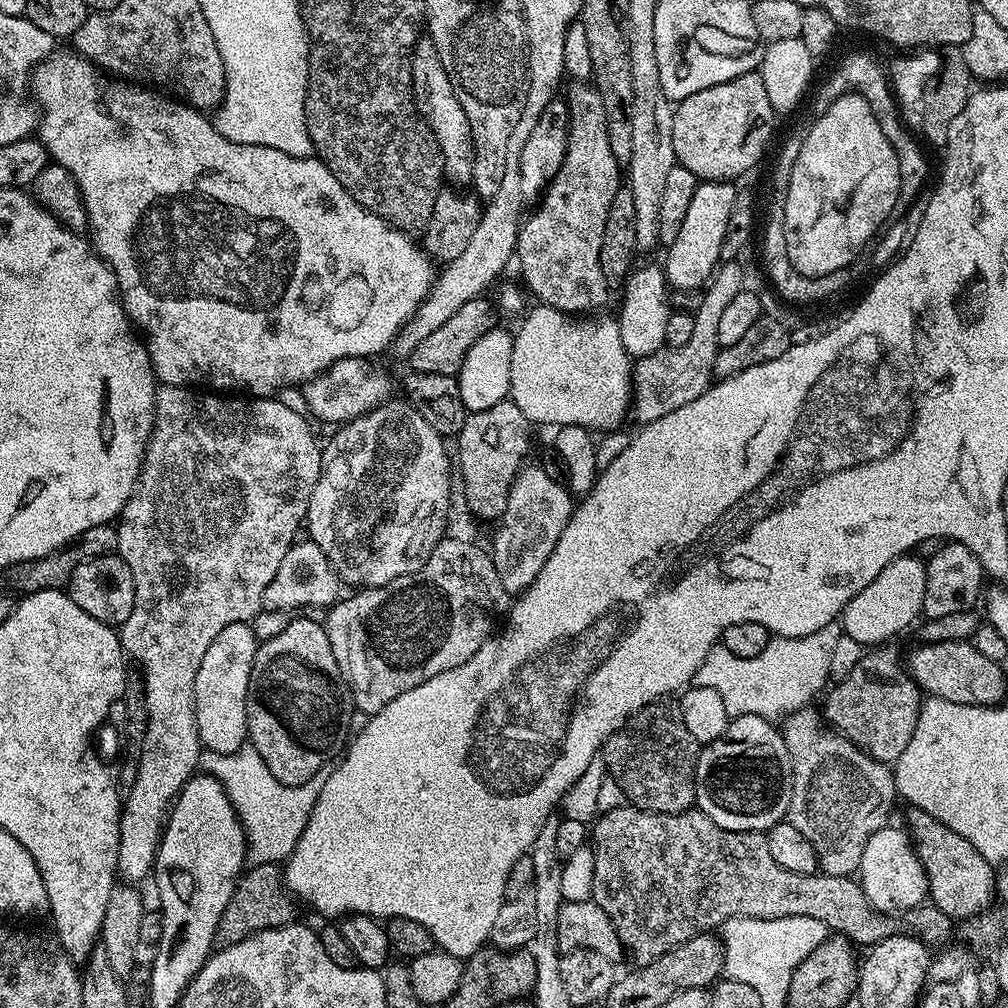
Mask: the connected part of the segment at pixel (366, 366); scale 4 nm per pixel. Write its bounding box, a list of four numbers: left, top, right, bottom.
[302,356,394,426]

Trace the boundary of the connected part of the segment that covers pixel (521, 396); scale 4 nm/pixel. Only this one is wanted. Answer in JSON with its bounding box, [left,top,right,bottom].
[510,303,633,430]

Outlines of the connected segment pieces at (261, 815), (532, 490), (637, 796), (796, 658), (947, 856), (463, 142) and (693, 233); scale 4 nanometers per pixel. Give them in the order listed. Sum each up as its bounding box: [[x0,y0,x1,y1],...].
[[202,746,333,864],[490,466,574,594],[602,698,702,812],[693,621,843,720],[907,810,997,922],[412,34,474,186],[662,180,738,291]]

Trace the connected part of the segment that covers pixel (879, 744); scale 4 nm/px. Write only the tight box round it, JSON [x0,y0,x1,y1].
[822,646,922,765]

